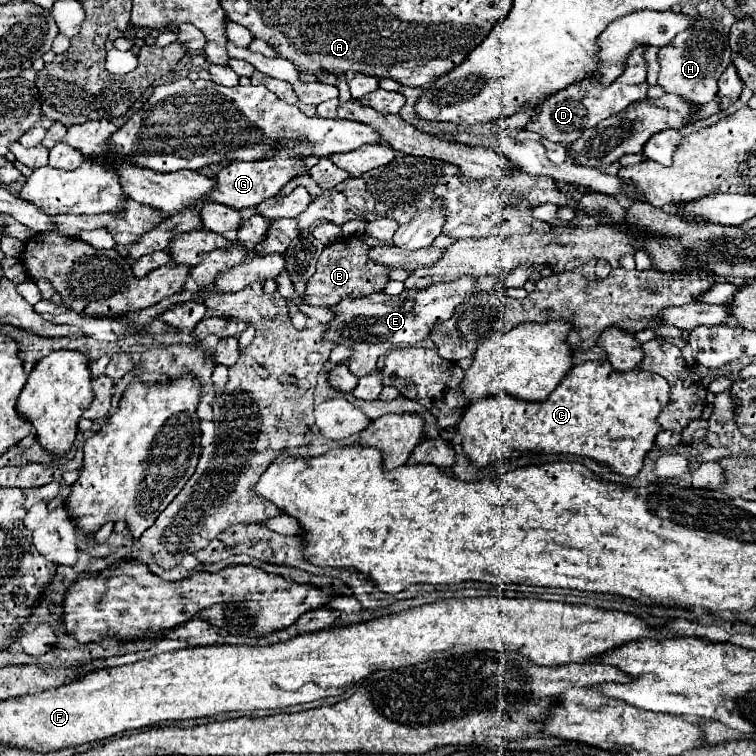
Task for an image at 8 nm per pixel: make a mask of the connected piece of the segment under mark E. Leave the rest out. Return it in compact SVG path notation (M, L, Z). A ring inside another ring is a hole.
M456 279L450 283L436 283L434 287L426 287L422 291L410 291L392 297L386 293L374 293L370 297L362 299L344 299L344 303L338 303L338 307L332 307L336 313L336 319L330 321L326 339L334 343L352 345L350 355L350 371L360 379L364 375L370 375L374 371L374 363L380 355L390 351L390 347L398 345L414 345L418 341L424 341L436 321L446 321L454 313L456 305L464 303L474 293L476 279Z

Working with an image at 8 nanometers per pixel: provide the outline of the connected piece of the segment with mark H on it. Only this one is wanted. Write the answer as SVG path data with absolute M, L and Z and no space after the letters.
M698 19L694 23L694 27L678 33L668 45L660 47L658 61L660 61L658 85L666 93L674 93L674 95L682 97L692 107L706 105L718 93L718 85L716 85L718 77L732 63L728 35L726 35L722 23L718 23L714 19Z

